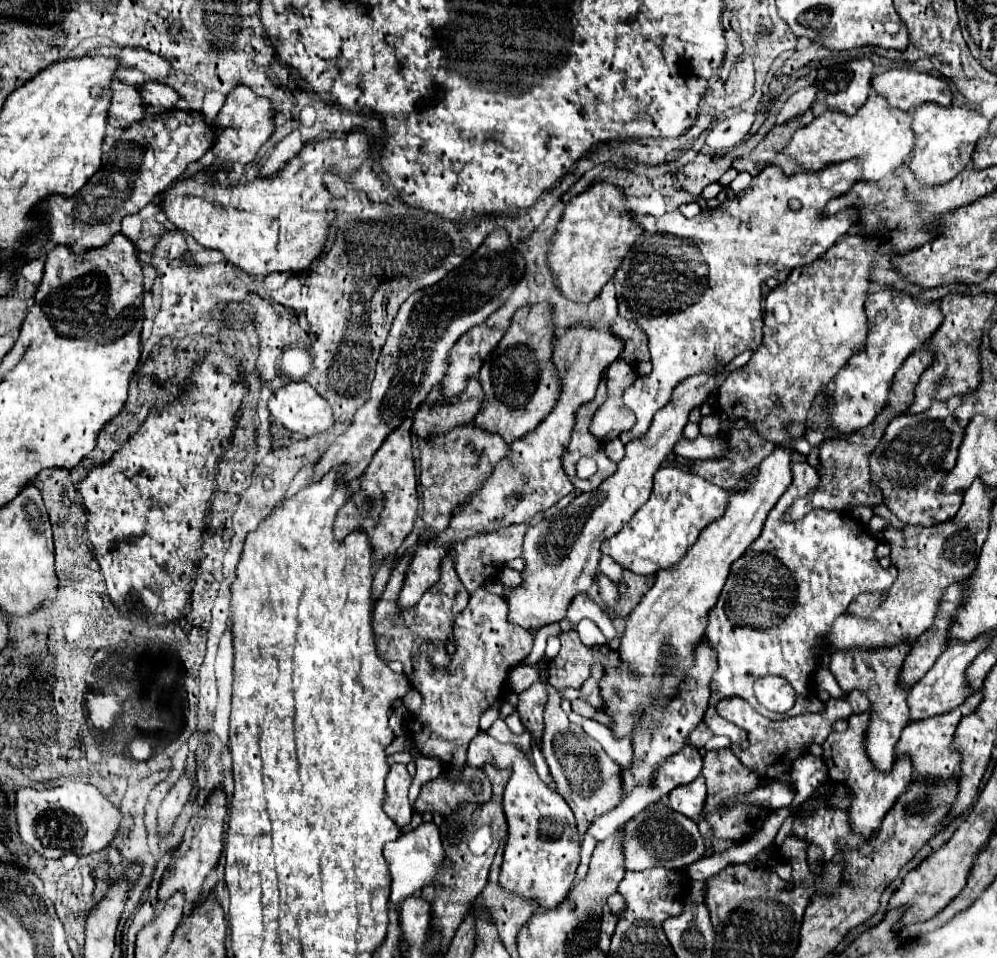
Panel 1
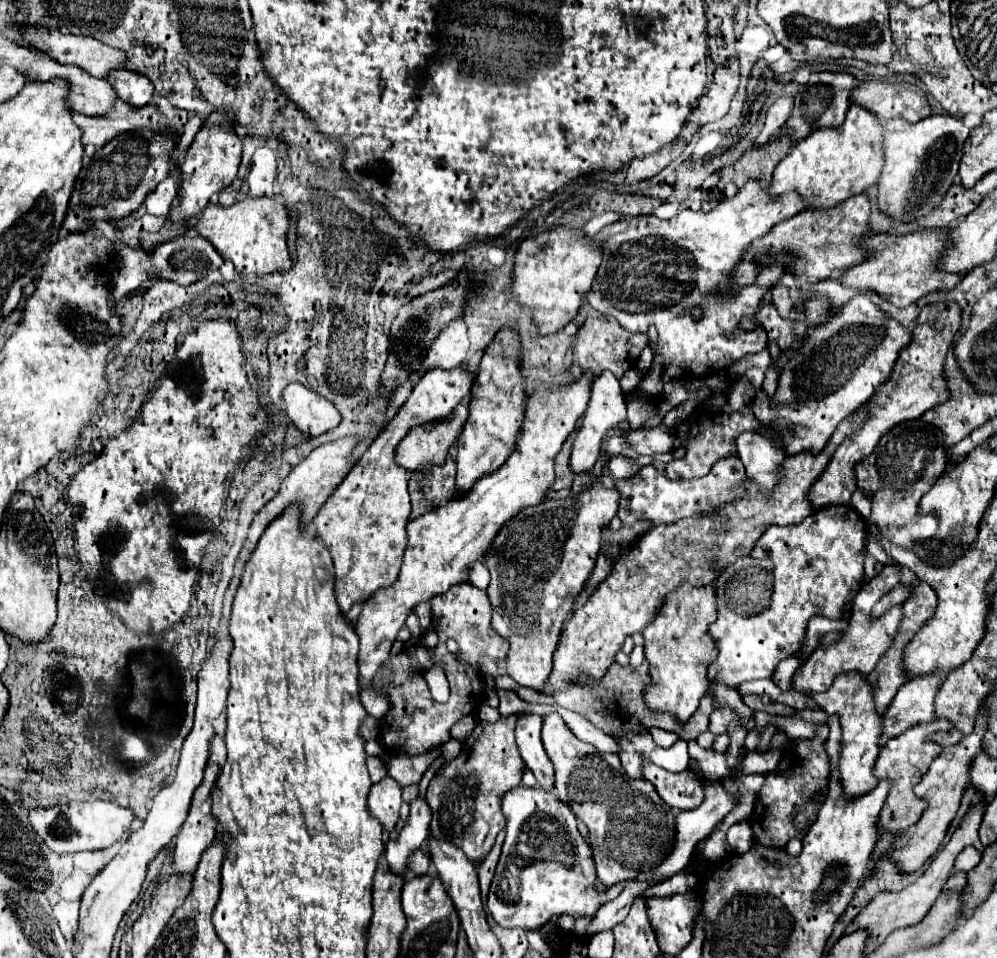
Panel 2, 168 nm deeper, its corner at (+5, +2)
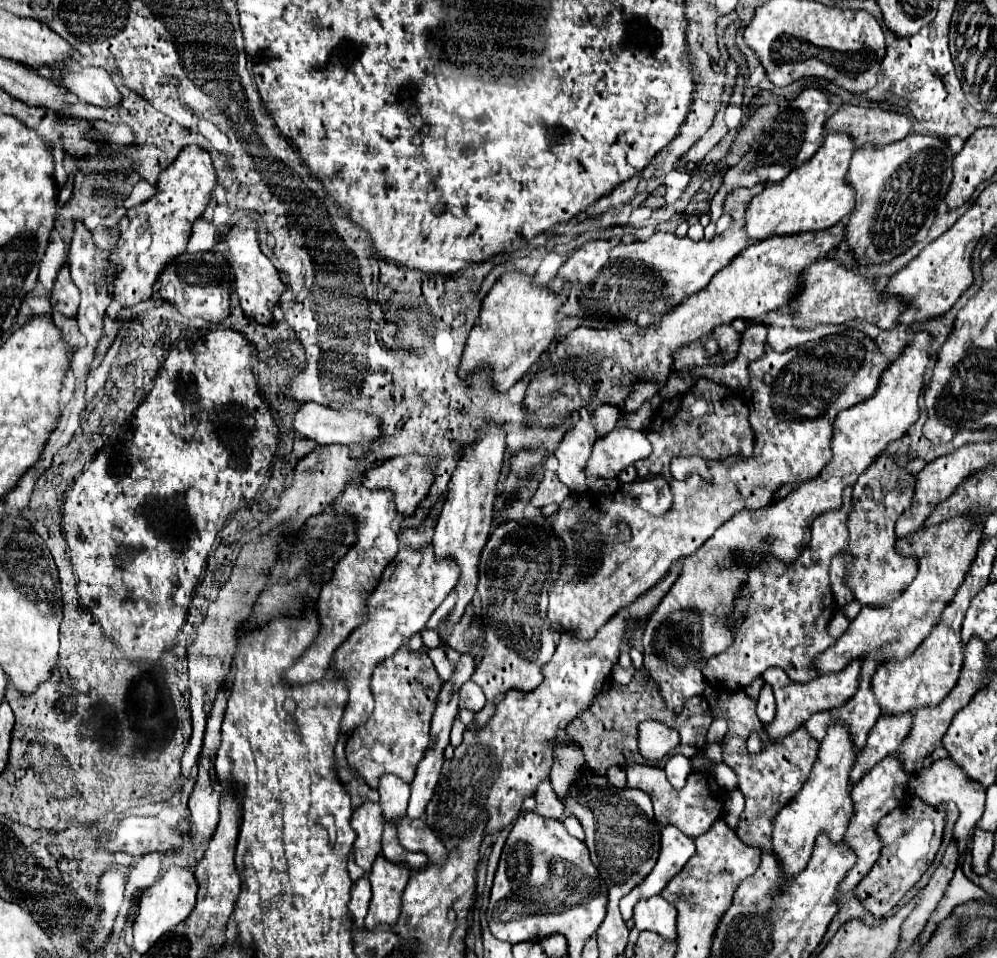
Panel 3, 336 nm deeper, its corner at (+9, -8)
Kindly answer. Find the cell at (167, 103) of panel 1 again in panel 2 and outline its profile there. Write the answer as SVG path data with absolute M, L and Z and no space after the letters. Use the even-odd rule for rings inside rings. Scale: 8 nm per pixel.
M121 69L117 71L117 75L109 75L109 83L117 87L117 95L121 95L121 101L133 107L145 107L155 95L155 87L151 79L147 79L137 71Z

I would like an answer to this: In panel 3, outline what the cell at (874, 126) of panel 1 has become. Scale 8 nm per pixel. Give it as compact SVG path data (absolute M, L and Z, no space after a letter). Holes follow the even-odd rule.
M847 133L825 137L821 149L801 167L793 169L781 183L767 185L755 195L745 209L745 231L751 241L763 241L775 235L797 235L823 231L843 221L853 211L853 189L845 185L855 143Z

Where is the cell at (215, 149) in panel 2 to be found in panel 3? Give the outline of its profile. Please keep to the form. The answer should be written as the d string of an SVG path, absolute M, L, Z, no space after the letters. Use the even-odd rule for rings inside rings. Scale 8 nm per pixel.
M185 147L179 157L159 175L157 193L127 211L127 223L119 235L115 249L109 255L109 263L117 267L113 299L125 309L135 307L153 295L153 285L163 269L181 253L185 253L191 237L191 227L199 219L209 203L211 191L217 185L217 175L207 151L199 147Z

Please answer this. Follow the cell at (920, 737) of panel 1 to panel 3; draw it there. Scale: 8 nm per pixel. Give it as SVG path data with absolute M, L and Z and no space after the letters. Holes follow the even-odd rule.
M897 755L893 757L885 757L885 761L877 763L857 785L853 785L851 789L851 799L853 799L853 817L847 825L847 831L845 831L845 845L857 855L857 861L853 865L853 869L845 875L845 879L841 881L841 887L839 887L839 895L845 893L845 891L851 891L863 877L865 873L875 865L879 853L881 853L881 841L875 833L875 827L877 827L877 821L885 815L889 815L899 803L901 799L905 797L905 789L907 789L907 781L909 781L909 775L903 771L901 767L901 761Z

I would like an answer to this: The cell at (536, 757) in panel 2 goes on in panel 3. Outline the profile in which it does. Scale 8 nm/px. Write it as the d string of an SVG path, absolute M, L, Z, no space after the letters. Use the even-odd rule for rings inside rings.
M547 779L541 781L541 785L539 785L537 793L535 793L535 801L537 801L535 813L539 813L541 817L561 819L565 815L565 805L557 795L553 795L553 789L551 789Z

